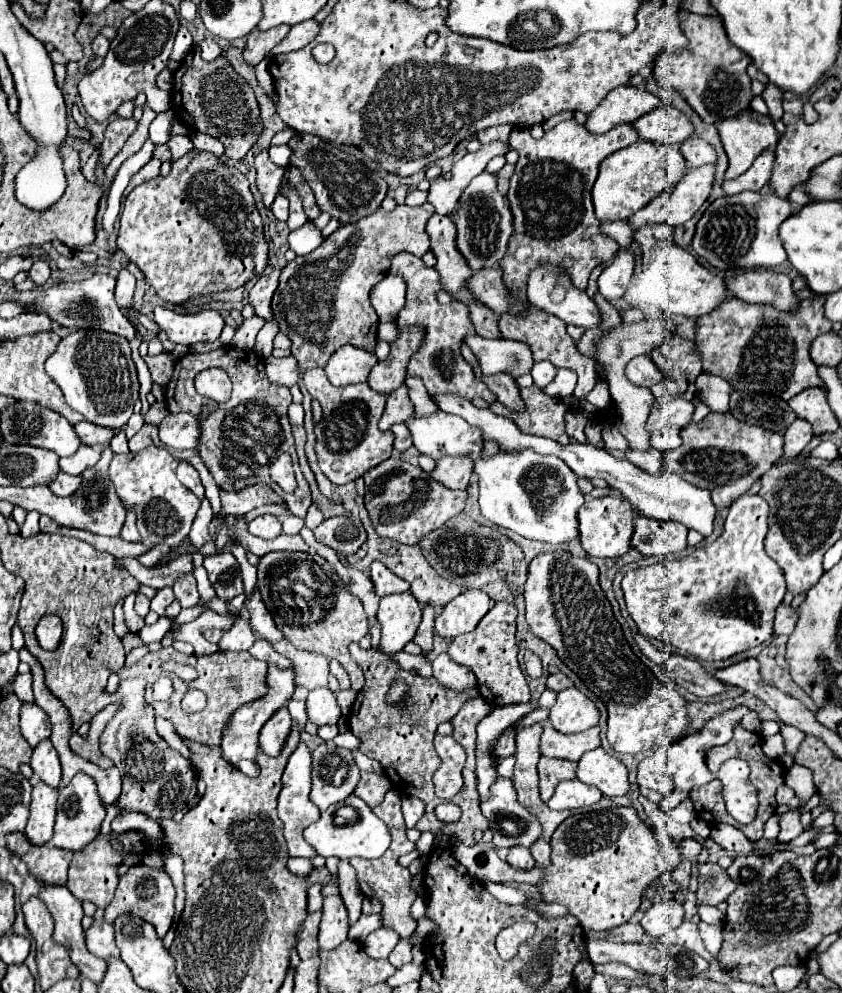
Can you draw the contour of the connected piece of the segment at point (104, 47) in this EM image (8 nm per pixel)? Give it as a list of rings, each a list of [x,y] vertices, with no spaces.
[[[98,34],[98,36],[92,40],[92,52],[94,52],[94,56],[96,56],[96,58],[104,58],[106,52],[108,52],[108,44],[110,44],[108,38]]]

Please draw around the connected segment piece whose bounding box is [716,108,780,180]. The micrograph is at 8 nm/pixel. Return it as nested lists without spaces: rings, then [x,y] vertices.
[[[750,108],[748,112],[740,112],[730,120],[720,120],[716,128],[730,160],[726,180],[744,174],[756,156],[764,148],[774,148],[780,138],[778,130],[774,128],[774,120]]]

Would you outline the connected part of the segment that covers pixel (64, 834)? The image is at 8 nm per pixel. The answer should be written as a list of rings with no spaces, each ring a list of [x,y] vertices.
[[[78,772],[68,786],[60,788],[56,826],[54,826],[54,836],[50,840],[52,846],[72,850],[72,852],[82,850],[90,840],[94,840],[98,836],[104,816],[106,816],[106,806],[102,804],[94,778],[90,778],[84,772]]]

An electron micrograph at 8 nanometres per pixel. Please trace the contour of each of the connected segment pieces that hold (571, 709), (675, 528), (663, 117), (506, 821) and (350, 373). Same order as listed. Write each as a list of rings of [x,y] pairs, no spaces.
[[[568,688],[558,692],[548,720],[558,732],[574,734],[596,726],[600,720],[600,712],[586,694],[582,694],[578,688]]]
[[[638,516],[634,520],[632,546],[644,556],[662,558],[666,554],[676,554],[686,548],[688,528],[678,522],[650,520],[648,516]]]
[[[662,104],[650,110],[646,116],[638,118],[634,122],[634,128],[640,134],[640,138],[660,142],[670,148],[678,148],[686,138],[694,134],[690,118],[678,112],[678,108],[672,108],[670,104]]]
[[[498,778],[490,786],[490,798],[482,804],[482,814],[494,834],[496,848],[512,848],[516,844],[530,848],[542,836],[538,818],[518,804],[514,784],[508,778]]]
[[[342,346],[334,352],[334,356],[330,358],[324,370],[334,386],[350,386],[350,384],[366,382],[376,362],[378,358],[374,356],[374,352],[354,346]]]

